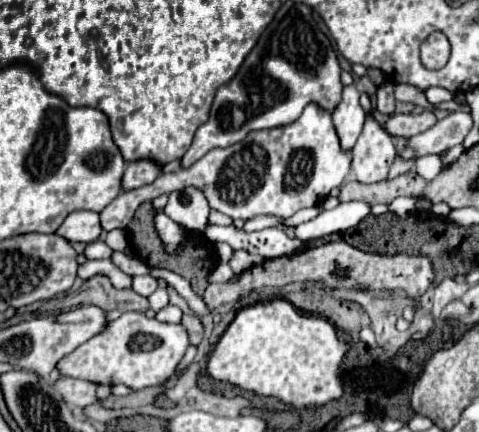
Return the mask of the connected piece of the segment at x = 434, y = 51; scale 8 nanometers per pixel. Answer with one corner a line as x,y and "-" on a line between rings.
433,32
423,44
421,44
421,58
425,68
441,68
447,64
451,54
449,40
441,32

